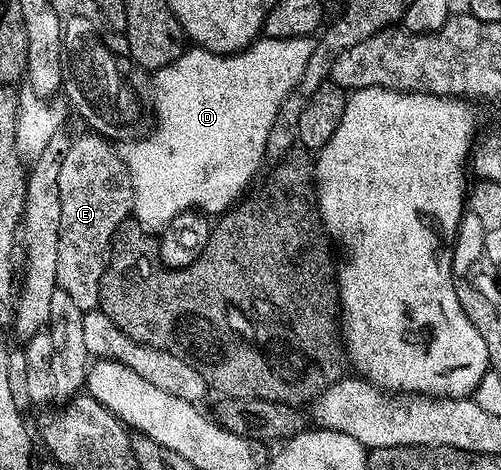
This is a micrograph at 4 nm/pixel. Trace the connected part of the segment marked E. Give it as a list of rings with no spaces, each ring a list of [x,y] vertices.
[[[103,135],[75,136],[62,170],[58,173],[58,193],[62,197],[62,221],[58,229],[58,277],[56,285],[67,293],[78,309],[94,311],[100,305],[100,282],[108,264],[108,254],[118,225],[132,215],[134,185],[124,156]]]

